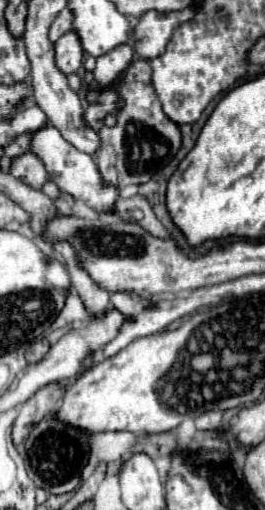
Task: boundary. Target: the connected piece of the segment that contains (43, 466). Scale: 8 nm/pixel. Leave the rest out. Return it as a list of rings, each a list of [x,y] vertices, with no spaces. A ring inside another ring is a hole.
[[[55,412],[49,414],[33,428],[29,438],[25,440],[25,466],[29,478],[35,482],[35,486],[43,488],[49,494],[67,494],[77,490],[81,484],[81,470],[85,468],[91,454],[89,442],[89,432],[65,422],[57,422]]]

